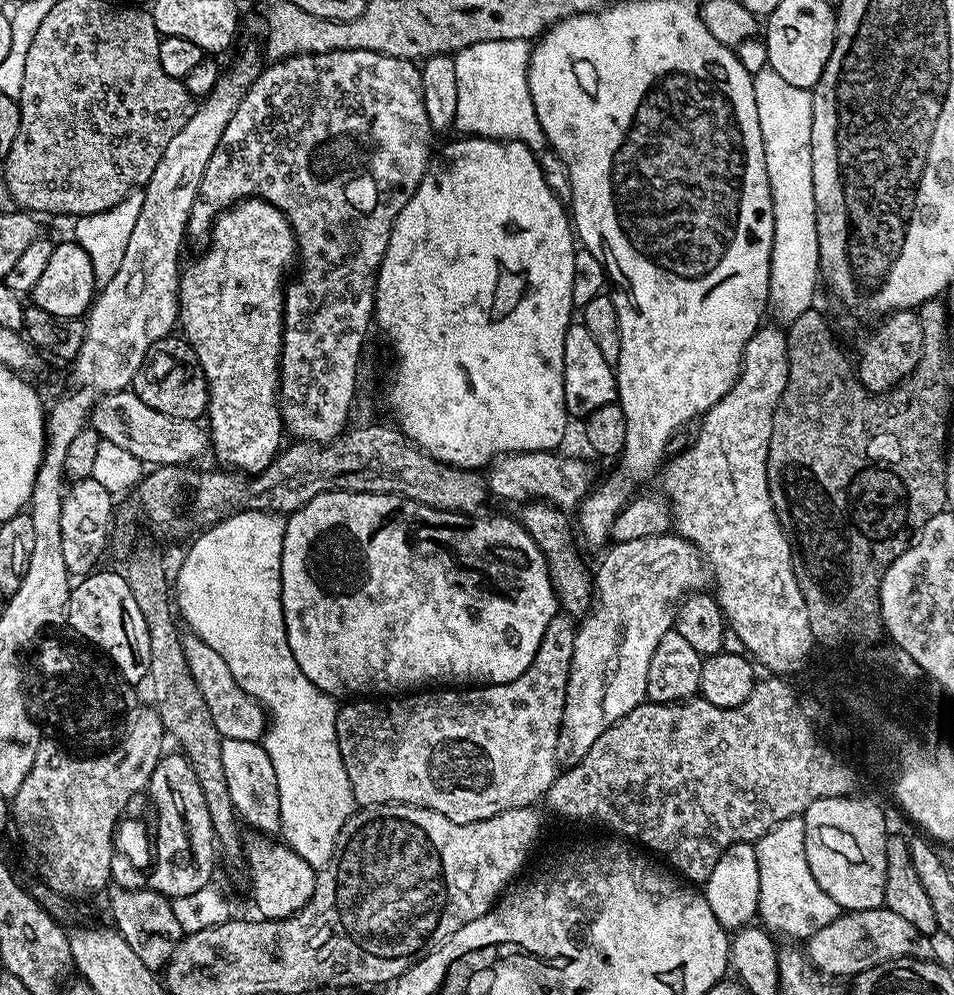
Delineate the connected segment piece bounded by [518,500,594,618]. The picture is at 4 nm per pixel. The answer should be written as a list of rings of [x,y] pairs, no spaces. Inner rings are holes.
[[[542,500],[525,503],[521,508],[524,509],[518,515],[519,523],[523,524],[530,538],[534,538],[534,542],[548,559],[548,577],[552,579],[552,589],[556,591],[559,607],[573,618],[583,617],[594,603],[594,580],[590,572],[583,568],[582,560],[576,553],[576,540],[572,537],[574,524],[573,521],[572,524],[568,521],[569,513]]]

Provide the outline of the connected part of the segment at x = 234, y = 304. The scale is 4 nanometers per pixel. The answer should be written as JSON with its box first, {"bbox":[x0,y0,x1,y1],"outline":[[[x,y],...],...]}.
{"bbox":[178,198,298,476],"outline":[[[245,198],[233,204],[231,208],[221,212],[212,225],[210,243],[207,245],[204,256],[200,256],[192,265],[185,267],[180,274],[180,286],[178,289],[178,328],[183,339],[194,350],[198,362],[204,371],[204,377],[208,379],[208,411],[206,413],[206,424],[210,429],[211,447],[216,452],[217,465],[239,474],[257,476],[282,450],[280,435],[285,435],[284,419],[280,416],[280,351],[284,341],[284,298],[286,295],[286,279],[284,275],[288,267],[298,256],[296,246],[296,233],[292,231],[292,223],[283,212],[278,211],[270,202],[259,198]]]}

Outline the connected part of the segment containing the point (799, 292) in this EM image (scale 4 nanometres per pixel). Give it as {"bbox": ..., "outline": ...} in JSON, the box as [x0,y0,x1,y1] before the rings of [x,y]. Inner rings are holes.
{"bbox":[756,67,821,322],"outline":[[[764,67],[756,81],[756,105],[758,126],[762,130],[766,178],[770,182],[770,194],[774,202],[774,246],[770,258],[770,286],[768,299],[771,307],[777,308],[775,319],[791,322],[798,314],[806,314],[814,306],[816,283],[821,283],[820,251],[818,250],[818,226],[816,225],[816,203],[814,202],[814,174],[812,173],[812,92],[806,88],[790,86],[786,78]]]}

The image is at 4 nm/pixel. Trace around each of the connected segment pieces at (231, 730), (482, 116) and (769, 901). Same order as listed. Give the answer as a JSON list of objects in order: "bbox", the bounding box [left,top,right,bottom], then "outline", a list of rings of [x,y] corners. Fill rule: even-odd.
[{"bbox":[184,634,266,745],"outline":[[[191,634],[185,635],[184,649],[186,650],[186,662],[190,666],[190,674],[198,690],[202,690],[202,702],[208,704],[210,718],[214,718],[214,726],[218,726],[218,734],[221,738],[228,742],[247,745],[259,741],[266,731],[264,705],[259,704],[252,694],[242,690],[238,682],[234,682],[234,674],[230,674],[226,662],[222,662],[222,658],[218,658],[218,653],[210,650],[210,646],[202,642],[202,638]]]},{"bbox":[454,40,548,152],"outline":[[[526,40],[478,42],[455,53],[458,70],[458,114],[454,125],[457,133],[485,136],[488,140],[517,140],[531,152],[545,151],[548,139],[538,122],[534,102],[528,89],[530,44]]]},{"bbox":[754,816,842,942],"outline":[[[803,816],[778,822],[774,830],[755,841],[754,847],[760,871],[758,920],[769,933],[777,937],[793,936],[800,940],[796,942],[804,942],[822,930],[822,926],[834,922],[834,918],[841,915],[842,910],[834,898],[830,898],[830,894],[818,886],[814,874],[810,872],[810,862],[806,860],[806,826]]]}]

